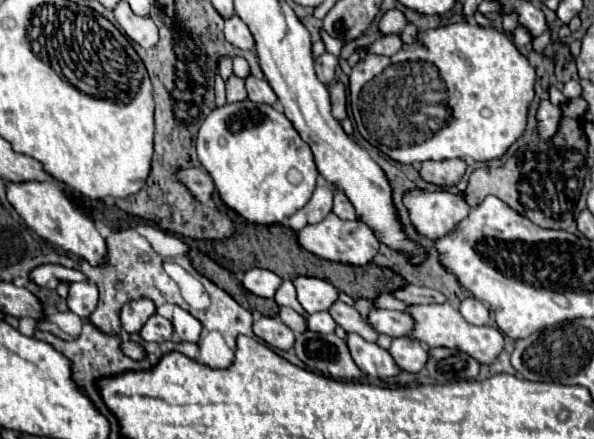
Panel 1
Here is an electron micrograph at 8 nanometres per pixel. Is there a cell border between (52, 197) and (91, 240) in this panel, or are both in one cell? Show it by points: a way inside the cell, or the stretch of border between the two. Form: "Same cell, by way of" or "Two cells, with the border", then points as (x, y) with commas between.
Same cell, by way of (69, 224), (82, 234)

